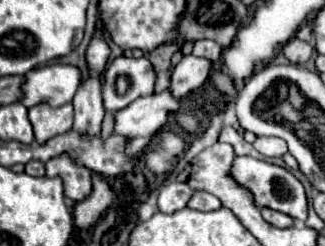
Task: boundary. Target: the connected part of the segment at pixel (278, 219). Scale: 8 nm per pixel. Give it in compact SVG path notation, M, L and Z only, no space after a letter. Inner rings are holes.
M263 207L263 209L261 209L261 215L263 215L263 219L265 219L267 223L271 223L273 227L291 227L291 225L293 225L293 219L291 219L289 215L281 213L281 211L273 211L273 209Z

